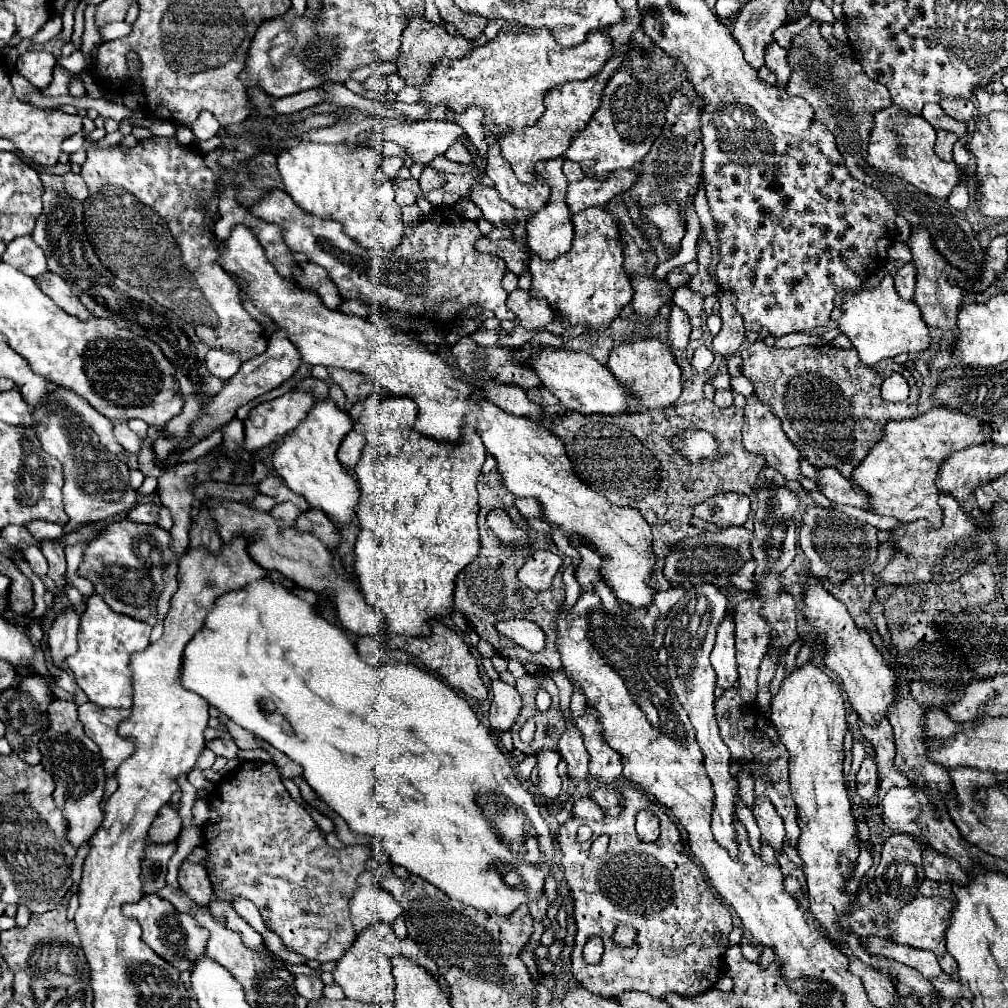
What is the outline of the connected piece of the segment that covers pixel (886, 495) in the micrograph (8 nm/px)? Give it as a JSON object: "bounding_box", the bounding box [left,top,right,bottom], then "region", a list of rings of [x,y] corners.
{"bounding_box":[850,407,990,527],"region":[[[934,407],[924,415],[904,421],[888,421],[880,441],[868,451],[864,461],[854,469],[850,481],[854,489],[868,495],[868,507],[872,513],[882,517],[894,517],[900,523],[912,523],[926,519],[930,527],[940,527],[942,509],[938,507],[936,473],[940,463],[952,453],[970,445],[990,441],[990,427],[968,415]]]}

